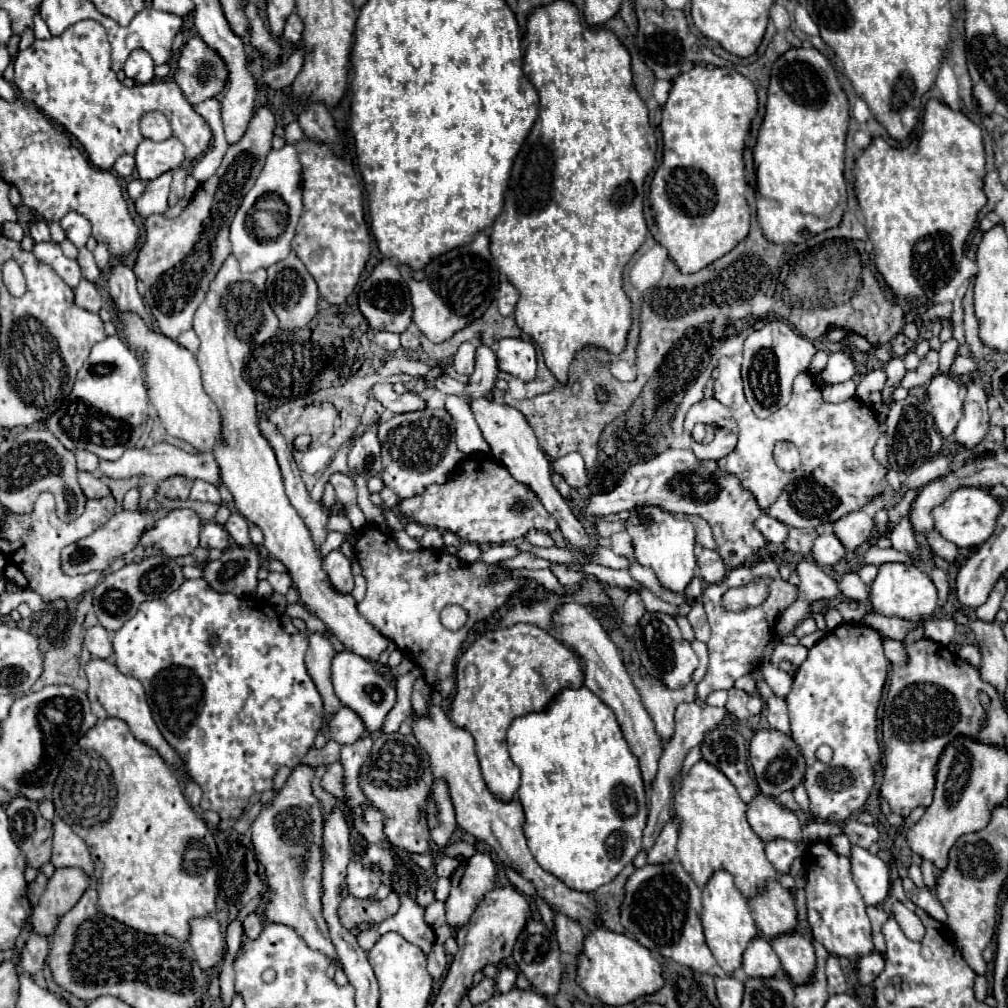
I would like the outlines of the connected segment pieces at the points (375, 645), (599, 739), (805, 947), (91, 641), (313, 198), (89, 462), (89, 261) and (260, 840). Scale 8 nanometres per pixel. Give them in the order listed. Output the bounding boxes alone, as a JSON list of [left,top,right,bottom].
[[193,255,389,659],[507,687,647,893],[771,931,813,985],[85,625,113,659],[293,137,371,305],[75,451,99,473],[77,247,101,283],[253,765,337,961]]

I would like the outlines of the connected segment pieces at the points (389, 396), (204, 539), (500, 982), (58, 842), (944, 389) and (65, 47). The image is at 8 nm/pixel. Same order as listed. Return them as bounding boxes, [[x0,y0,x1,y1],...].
[[371,385,427,413],[201,523,229,549],[495,967,517,993],[53,819,93,875],[929,375,965,437],[13,19,213,169]]

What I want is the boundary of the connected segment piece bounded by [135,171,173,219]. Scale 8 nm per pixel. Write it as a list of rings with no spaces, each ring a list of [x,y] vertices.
[[[173,171],[163,173],[155,181],[149,181],[145,185],[145,191],[139,199],[135,199],[135,209],[139,217],[149,217],[155,213],[165,213],[167,209],[167,195],[169,195],[169,183],[171,183]]]

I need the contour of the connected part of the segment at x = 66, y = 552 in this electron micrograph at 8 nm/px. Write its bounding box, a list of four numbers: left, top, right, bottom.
[61,511,147,575]

